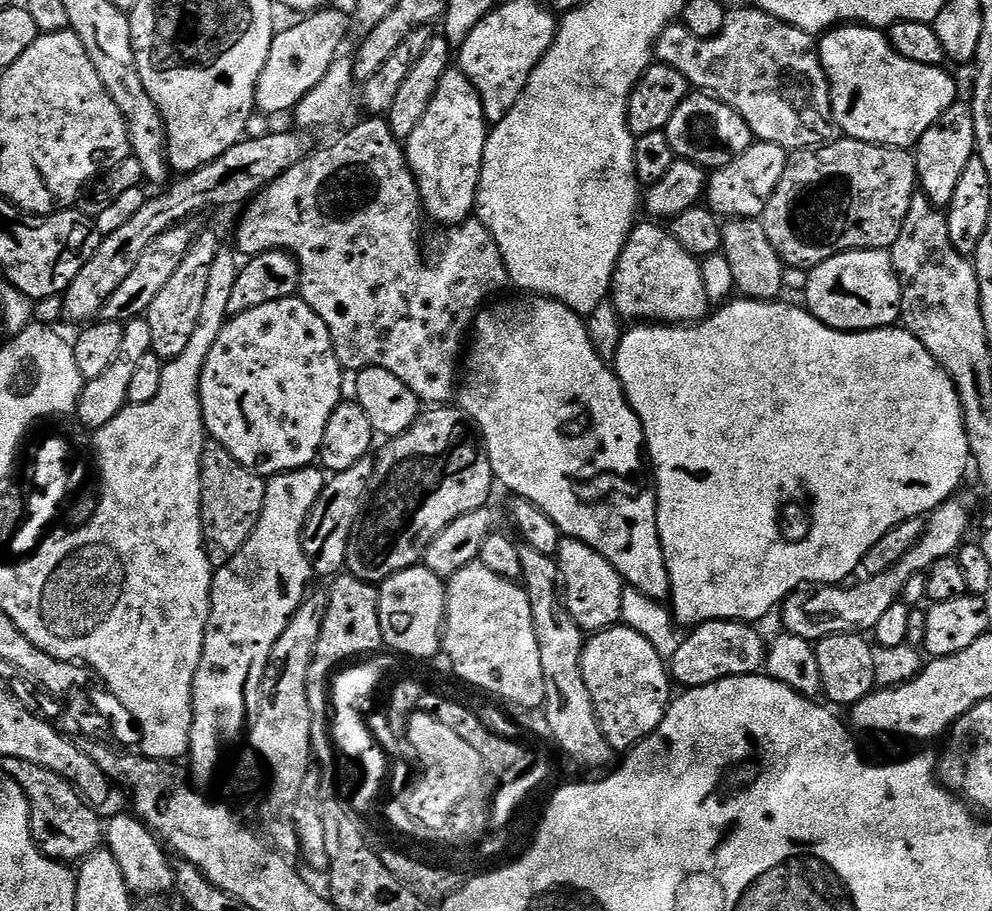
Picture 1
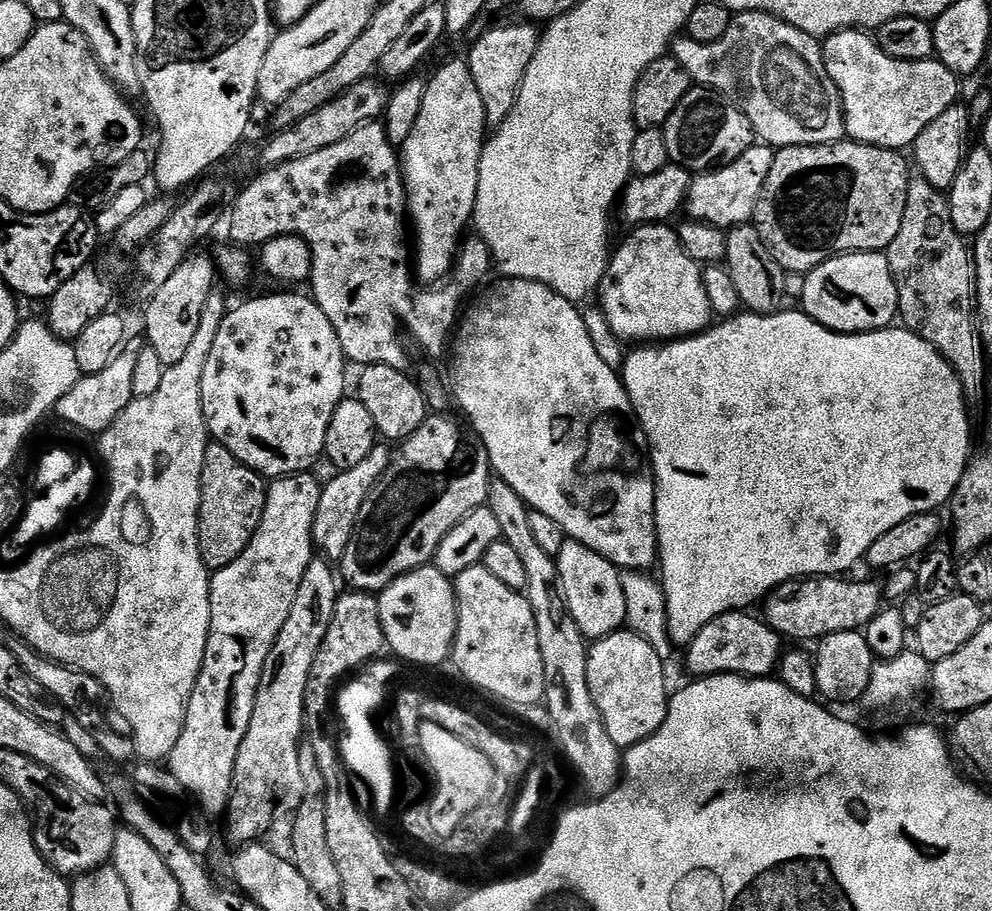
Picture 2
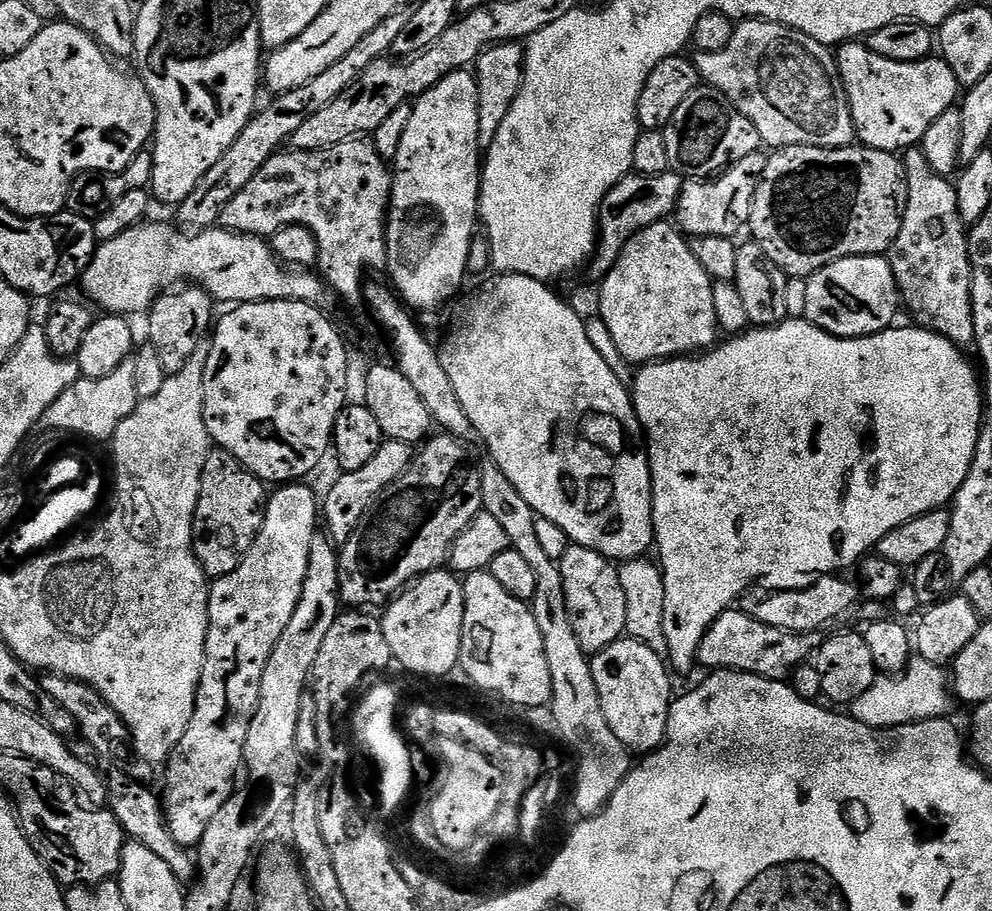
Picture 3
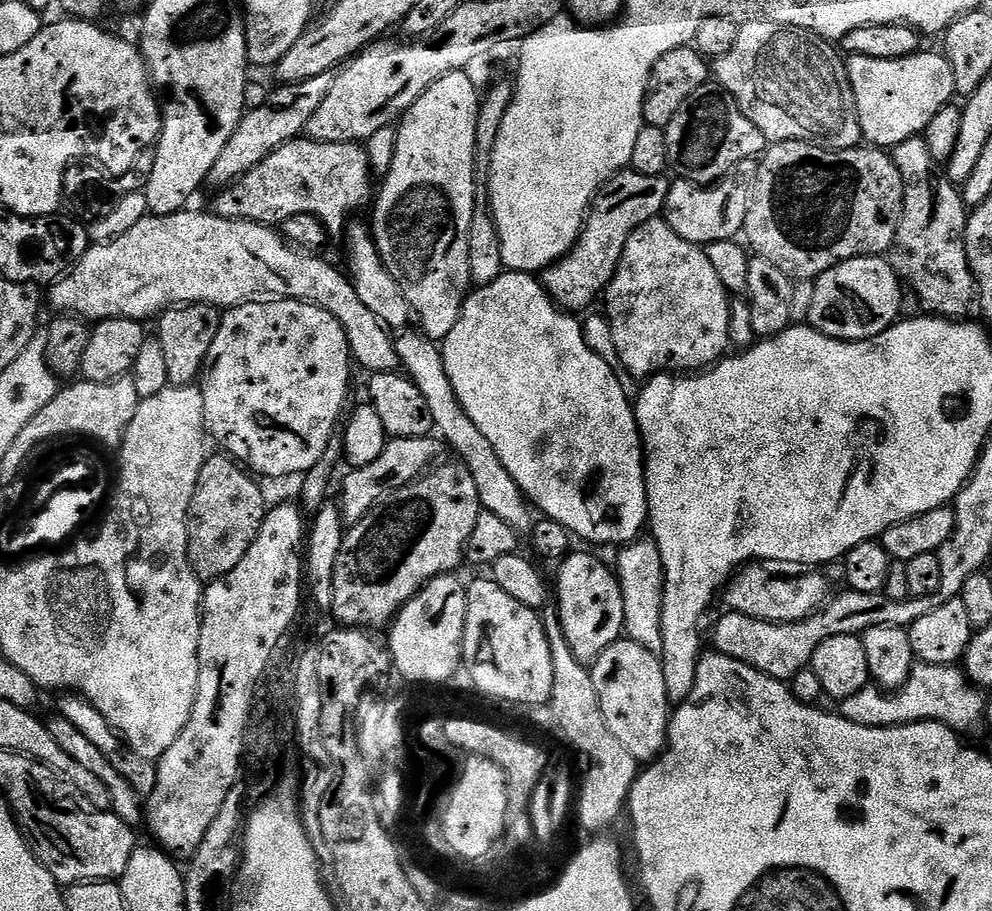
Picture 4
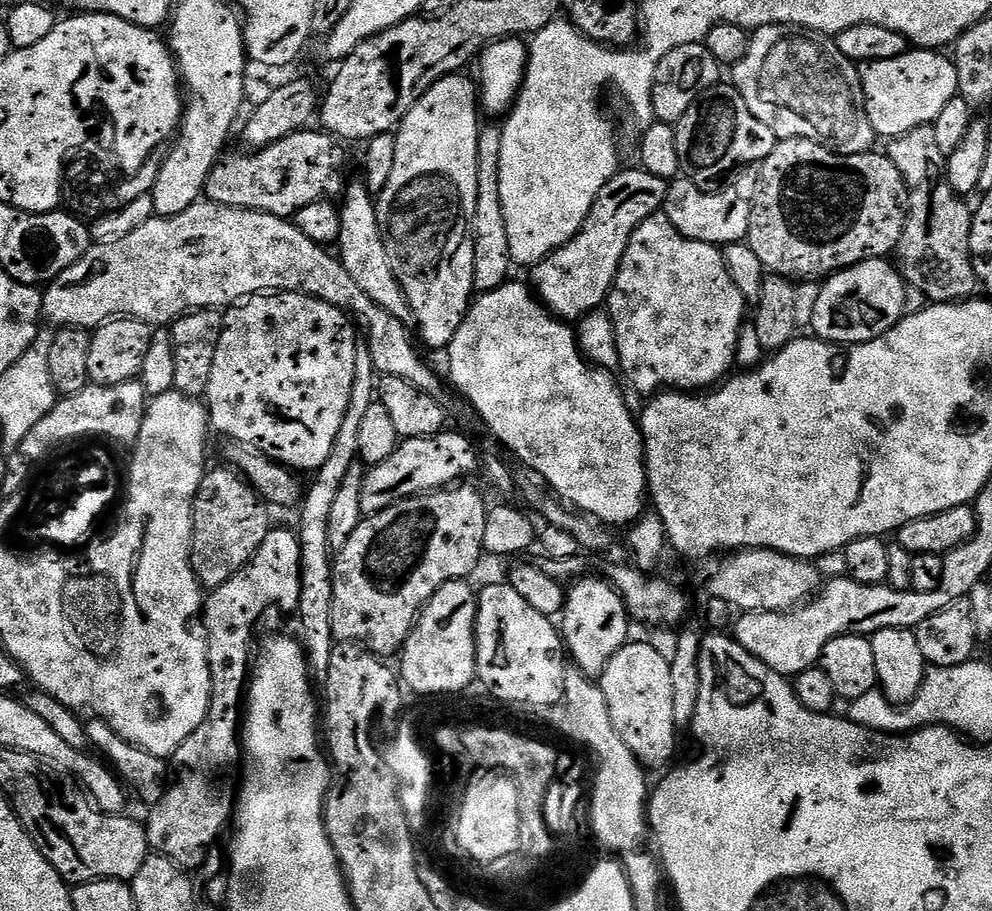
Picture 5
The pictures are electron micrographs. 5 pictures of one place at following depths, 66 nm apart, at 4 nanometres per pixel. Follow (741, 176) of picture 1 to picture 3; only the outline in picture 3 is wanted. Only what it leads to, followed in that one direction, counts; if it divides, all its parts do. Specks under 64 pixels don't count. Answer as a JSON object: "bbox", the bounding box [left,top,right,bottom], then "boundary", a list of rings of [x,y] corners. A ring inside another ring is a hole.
{"bbox":[674,151,768,238],"boundary":[[[759,151],[754,154],[746,154],[746,158],[742,158],[732,167],[724,169],[715,178],[685,179],[674,213],[675,223],[681,233],[692,238],[702,236],[739,237],[739,232],[748,228],[754,194],[758,190],[758,182],[767,165],[768,156],[763,151]]]}

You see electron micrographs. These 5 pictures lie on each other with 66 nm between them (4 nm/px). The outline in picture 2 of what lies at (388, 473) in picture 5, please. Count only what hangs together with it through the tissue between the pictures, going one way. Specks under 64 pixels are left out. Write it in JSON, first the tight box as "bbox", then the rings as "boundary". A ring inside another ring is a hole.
{"bbox":[312,443,393,562],"boundary":[[[376,443],[374,450],[370,450],[370,455],[358,466],[354,466],[354,470],[336,472],[333,480],[321,487],[318,510],[312,523],[312,542],[315,551],[323,559],[338,562],[344,557],[344,545],[352,541],[352,534],[357,526],[356,519],[362,510],[362,502],[366,502],[370,490],[384,477],[392,461],[393,449],[387,447],[391,448],[387,443]]]}

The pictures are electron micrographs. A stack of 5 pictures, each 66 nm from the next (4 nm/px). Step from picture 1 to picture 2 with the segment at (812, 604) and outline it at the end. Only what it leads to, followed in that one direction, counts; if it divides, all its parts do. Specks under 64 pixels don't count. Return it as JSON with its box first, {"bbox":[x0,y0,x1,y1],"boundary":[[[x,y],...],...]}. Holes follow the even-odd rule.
{"bbox":[763,576,885,642],"boundary":[[[805,576],[802,580],[791,580],[776,589],[763,601],[763,619],[781,637],[792,640],[812,640],[819,642],[825,636],[838,634],[839,632],[855,632],[867,629],[869,622],[882,611],[885,603],[883,587],[872,580],[848,580],[852,578],[841,578],[840,576]]]}

